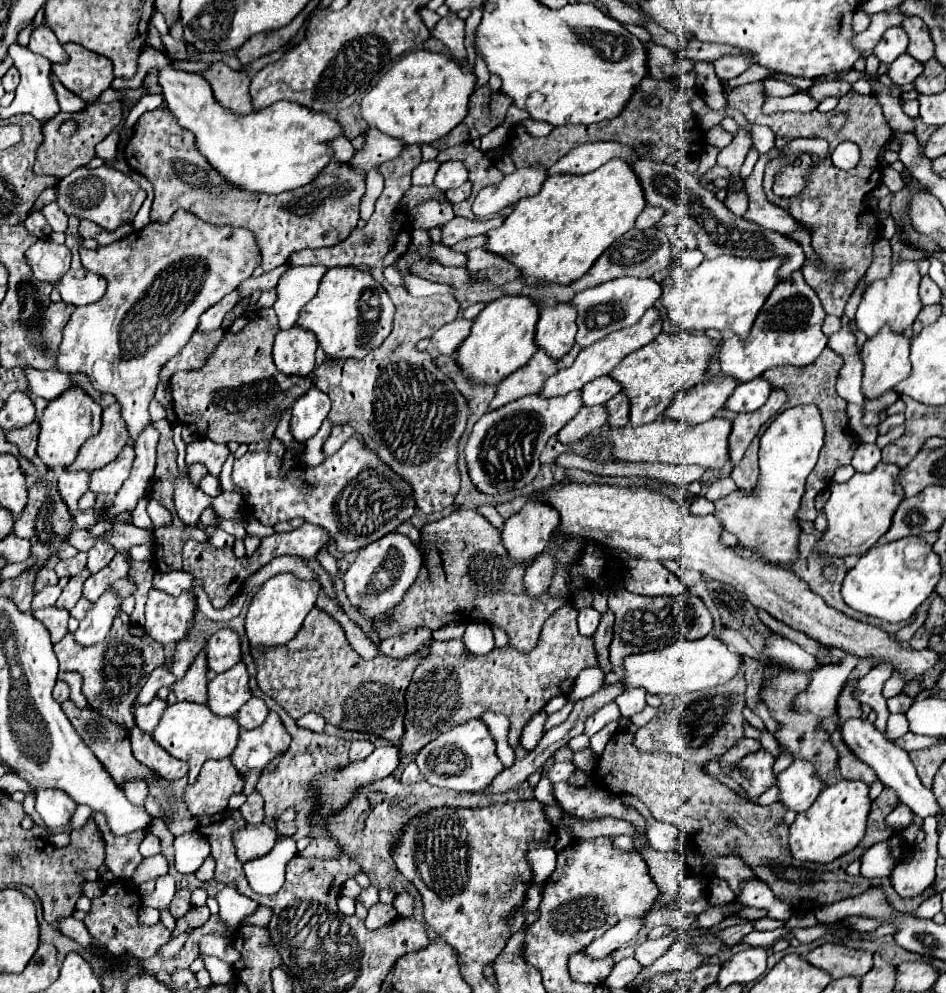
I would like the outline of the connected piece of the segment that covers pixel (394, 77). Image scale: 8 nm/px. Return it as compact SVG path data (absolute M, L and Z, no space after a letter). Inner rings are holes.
M412 51L402 57L362 99L362 117L370 127L404 139L408 145L432 143L448 135L466 115L468 101L476 89L476 75L466 73L456 61L442 53Z

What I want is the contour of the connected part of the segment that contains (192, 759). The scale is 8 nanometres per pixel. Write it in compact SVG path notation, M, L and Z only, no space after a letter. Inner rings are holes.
M174 703L166 707L158 727L152 731L152 739L156 745L164 747L164 751L168 751L172 757L184 759L188 763L188 783L193 785L204 761L224 759L232 753L232 747L236 747L238 733L240 727L236 727L236 721L232 717L218 719L218 715L212 715L208 707L198 703Z

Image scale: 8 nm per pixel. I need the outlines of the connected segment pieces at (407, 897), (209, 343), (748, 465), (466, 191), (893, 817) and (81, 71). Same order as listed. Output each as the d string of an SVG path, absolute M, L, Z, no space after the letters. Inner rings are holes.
M406 890L395 895L393 905L401 917L410 917L414 912L414 898Z
M218 327L210 333L194 333L190 337L190 341L186 343L186 347L176 355L172 357L170 361L164 363L162 371L160 371L160 381L168 381L176 371L182 371L182 369L196 369L196 367L202 367L204 359L208 359L208 351L212 351L212 347L216 347L216 343L222 339L224 335L224 329Z
M756 437L752 443L750 443L750 447L748 447L748 451L746 451L746 455L744 455L744 459L740 461L740 465L736 465L734 469L732 469L732 479L734 479L734 483L738 485L738 489L754 489L756 487L756 483L758 483L758 439L760 437Z
M466 181L466 183L462 183L460 187L446 191L446 199L448 199L450 203L460 203L460 201L464 201L464 199L470 195L470 191L472 191L472 183Z
M899 803L895 809L888 815L886 822L895 831L906 829L912 823L913 814L909 807Z
M66 43L64 51L70 57L68 63L52 65L52 73L66 89L92 105L114 81L112 63L106 57L74 43Z

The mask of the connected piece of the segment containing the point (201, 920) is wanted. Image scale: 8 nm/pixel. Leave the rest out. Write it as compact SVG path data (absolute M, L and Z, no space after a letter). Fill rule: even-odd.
M204 905L202 909L190 909L190 913L188 915L184 915L182 919L178 919L176 921L176 931L174 931L174 935L172 937L176 937L176 935L180 935L180 933L184 933L184 931L188 931L188 929L196 929L196 927L202 927L206 921L208 921L208 915L210 915L210 911L208 911L208 907Z

